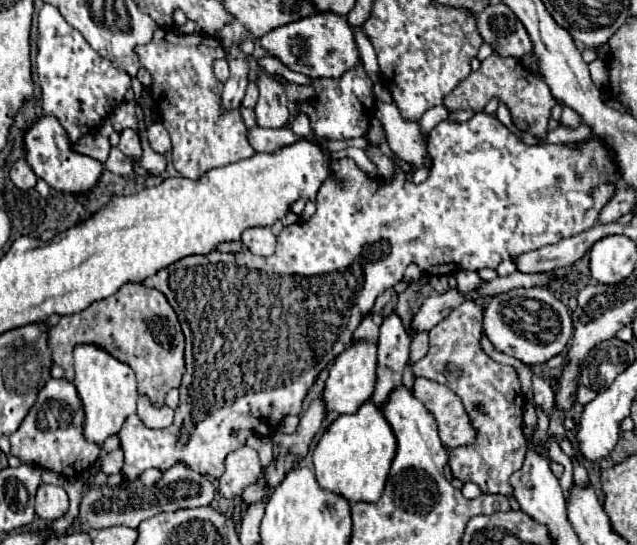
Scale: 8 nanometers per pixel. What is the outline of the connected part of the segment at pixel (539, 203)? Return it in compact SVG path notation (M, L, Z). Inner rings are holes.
M476 112L470 120L466 122L450 122L450 120L442 120L440 124L436 124L430 132L430 154L432 154L432 168L430 168L430 174L428 178L422 182L422 184L414 184L414 182L406 182L404 180L404 172L398 170L398 176L396 180L392 182L384 182L382 178L368 178L352 158L344 158L340 162L334 162L332 164L332 172L334 176L330 176L320 192L318 192L318 198L316 198L316 214L306 220L306 222L296 222L292 226L284 226L284 230L278 234L278 244L276 244L276 252L270 256L270 258L260 258L260 256L252 256L250 252L242 252L238 254L238 258L234 258L238 262L238 274L234 276L232 274L232 254L222 254L218 250L212 250L210 254L204 254L204 256L186 256L166 268L162 268L160 272L156 272L154 276L146 278L142 284L148 286L148 288L156 288L160 290L166 300L170 302L170 306L174 308L174 312L178 314L178 320L182 324L182 332L184 332L184 338L186 338L186 352L184 352L184 358L186 358L186 372L182 376L182 384L180 384L180 404L176 408L176 416L174 416L174 422L172 426L168 428L162 428L162 430L152 430L152 428L146 428L142 424L142 420L138 418L138 414L132 414L128 416L128 420L124 422L122 430L118 432L120 434L120 442L122 442L122 450L124 450L124 466L122 466L122 478L126 482L132 482L136 480L144 470L148 468L158 468L158 470L168 470L172 468L174 464L184 464L188 466L190 470L202 474L202 476L210 476L210 478L220 478L220 474L224 472L224 458L246 444L246 438L250 436L250 432L258 434L258 436L272 436L270 432L276 432L282 418L284 416L298 416L300 410L302 410L302 402L304 402L304 396L308 394L310 386L314 384L316 376L326 368L328 362L332 362L336 356L340 356L348 346L352 346L356 340L352 338L354 330L360 326L360 322L364 320L364 316L370 312L370 308L374 306L376 298L396 286L402 276L404 276L404 270L408 264L418 264L422 268L422 272L426 274L454 274L458 270L480 270L480 268L492 268L496 270L496 266L506 260L506 258L512 258L516 254L522 254L522 252L530 252L530 250L536 250L536 248L542 248L546 244L556 244L560 242L562 238L570 238L570 236L576 236L592 226L598 224L598 214L600 210L606 206L606 202L614 196L616 192L616 182L620 178L620 168L616 164L616 156L614 156L614 150L610 150L606 146L606 142L602 142L600 138L590 138L590 140L584 140L584 142L568 142L568 144L538 144L538 146L528 146L524 144L522 140L518 140L498 118L496 114L486 114L486 112ZM576 174L578 178L584 178L584 180L592 180L592 186L588 190L590 196L586 198L592 198L592 208L590 204L588 206L582 206L580 204L580 196L576 196ZM252 358L256 362L256 378L254 378L254 384L252 384ZM232 430L238 430L238 436L232 436Z

